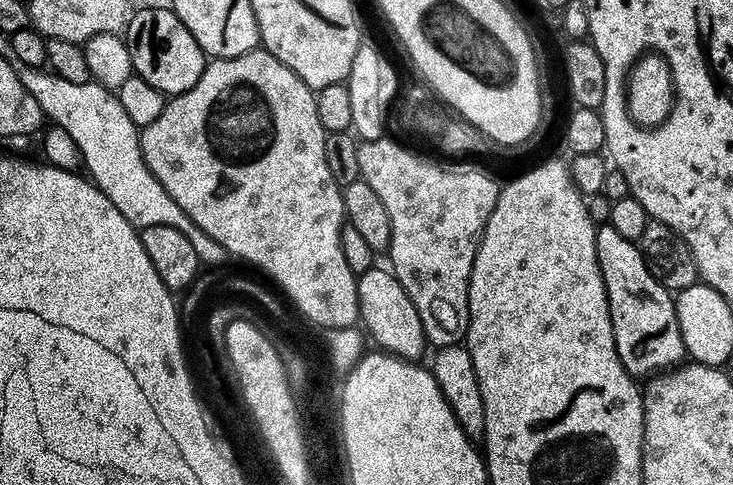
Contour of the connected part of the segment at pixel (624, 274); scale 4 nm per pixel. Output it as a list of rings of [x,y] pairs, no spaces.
[[[606,223],[597,227],[596,253],[608,295],[614,342],[624,369],[634,378],[651,378],[677,367],[686,353],[673,293],[665,290],[654,274],[650,274],[639,247],[622,238],[614,226]]]

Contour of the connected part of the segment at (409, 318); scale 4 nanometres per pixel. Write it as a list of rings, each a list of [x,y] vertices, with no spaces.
[[[373,266],[370,270],[359,273],[356,285],[362,328],[370,337],[371,343],[373,340],[376,343],[373,345],[379,346],[383,351],[391,352],[394,356],[400,356],[403,360],[419,361],[424,348],[426,349],[422,318],[418,318],[418,310],[414,310],[410,294],[402,290],[394,273],[387,267]]]

